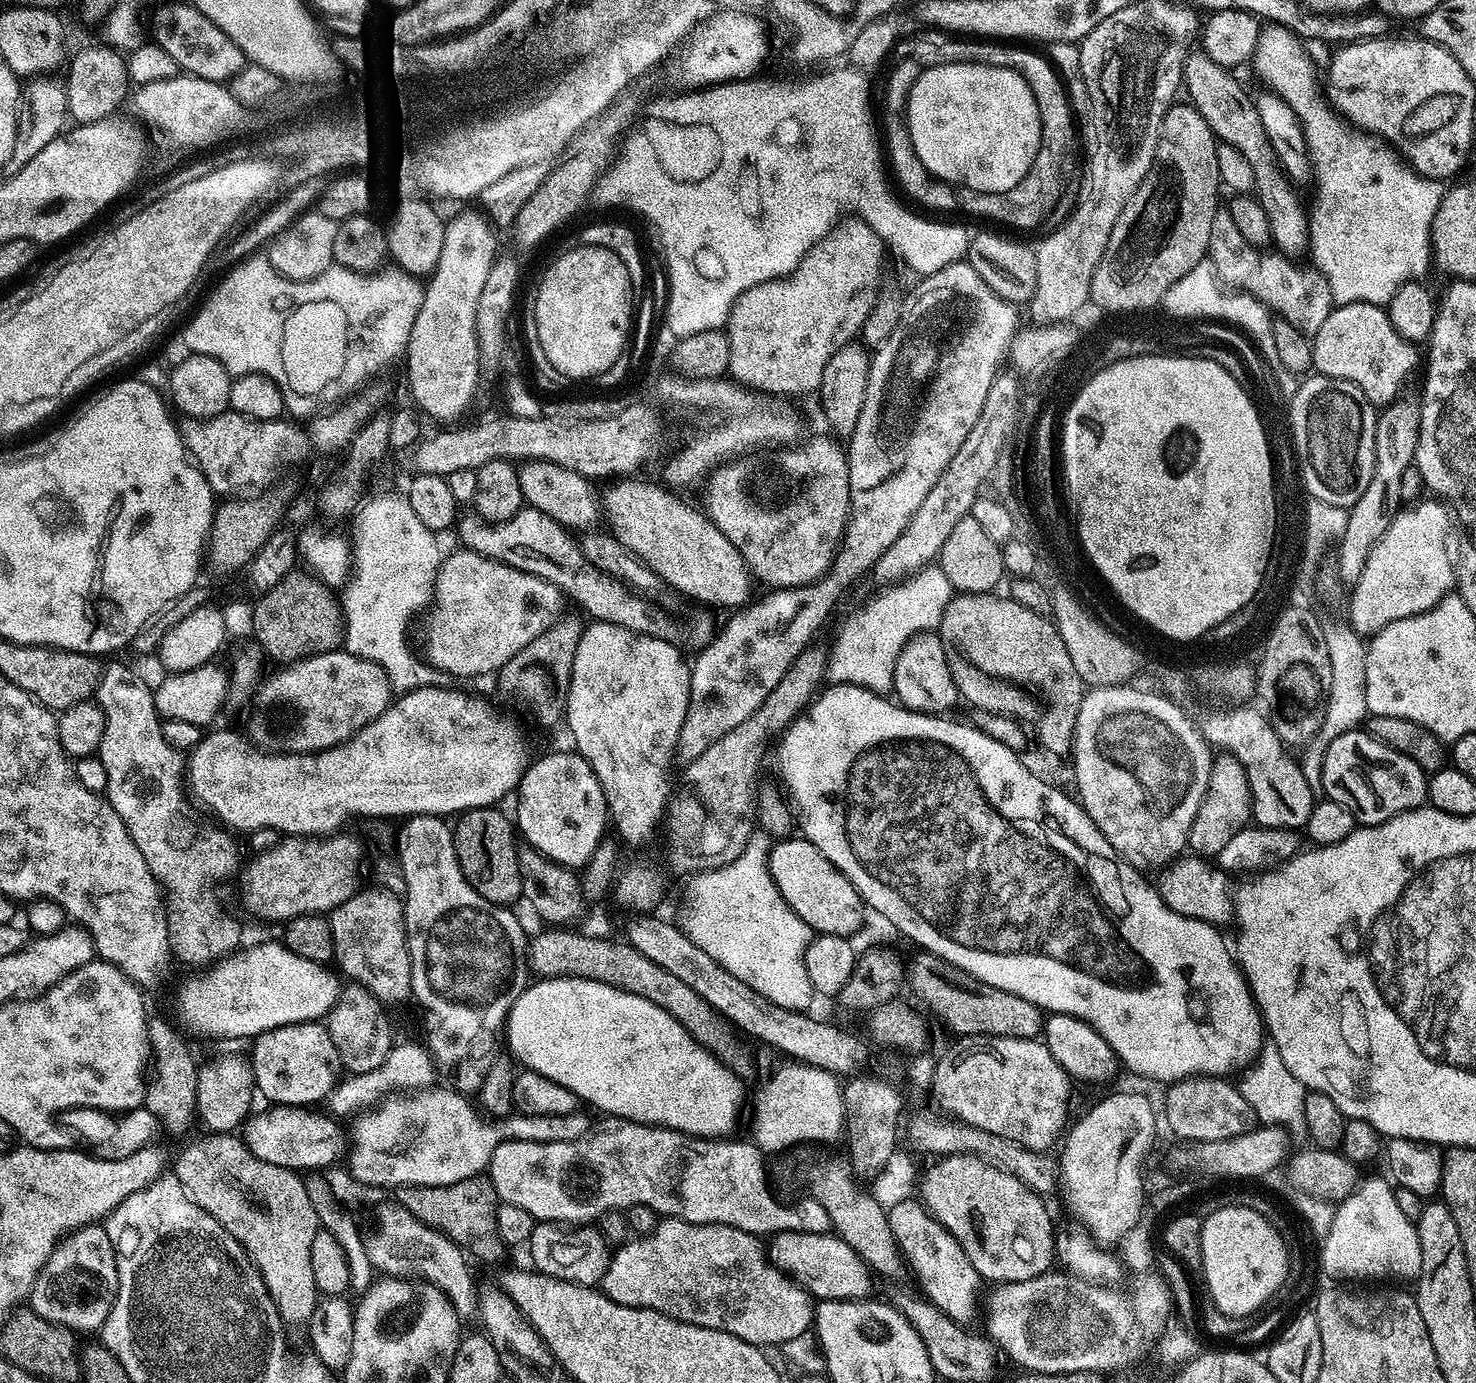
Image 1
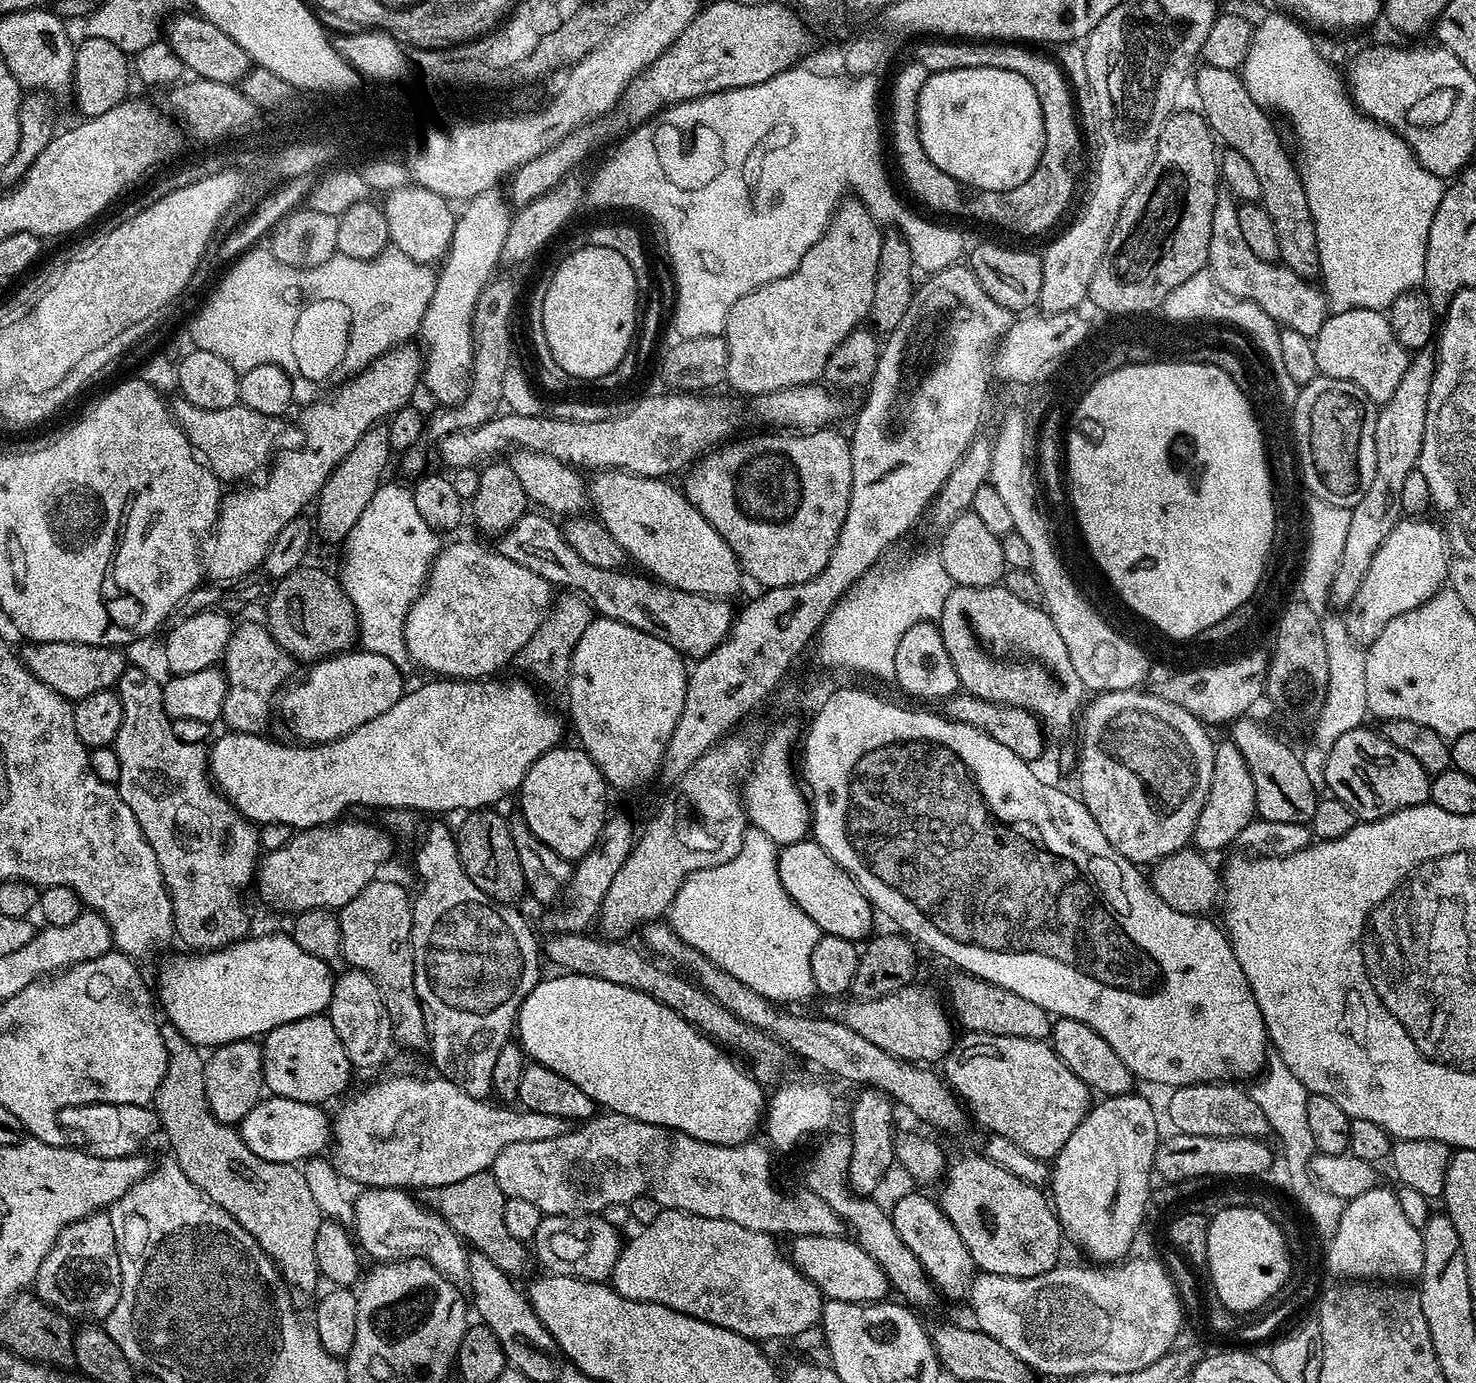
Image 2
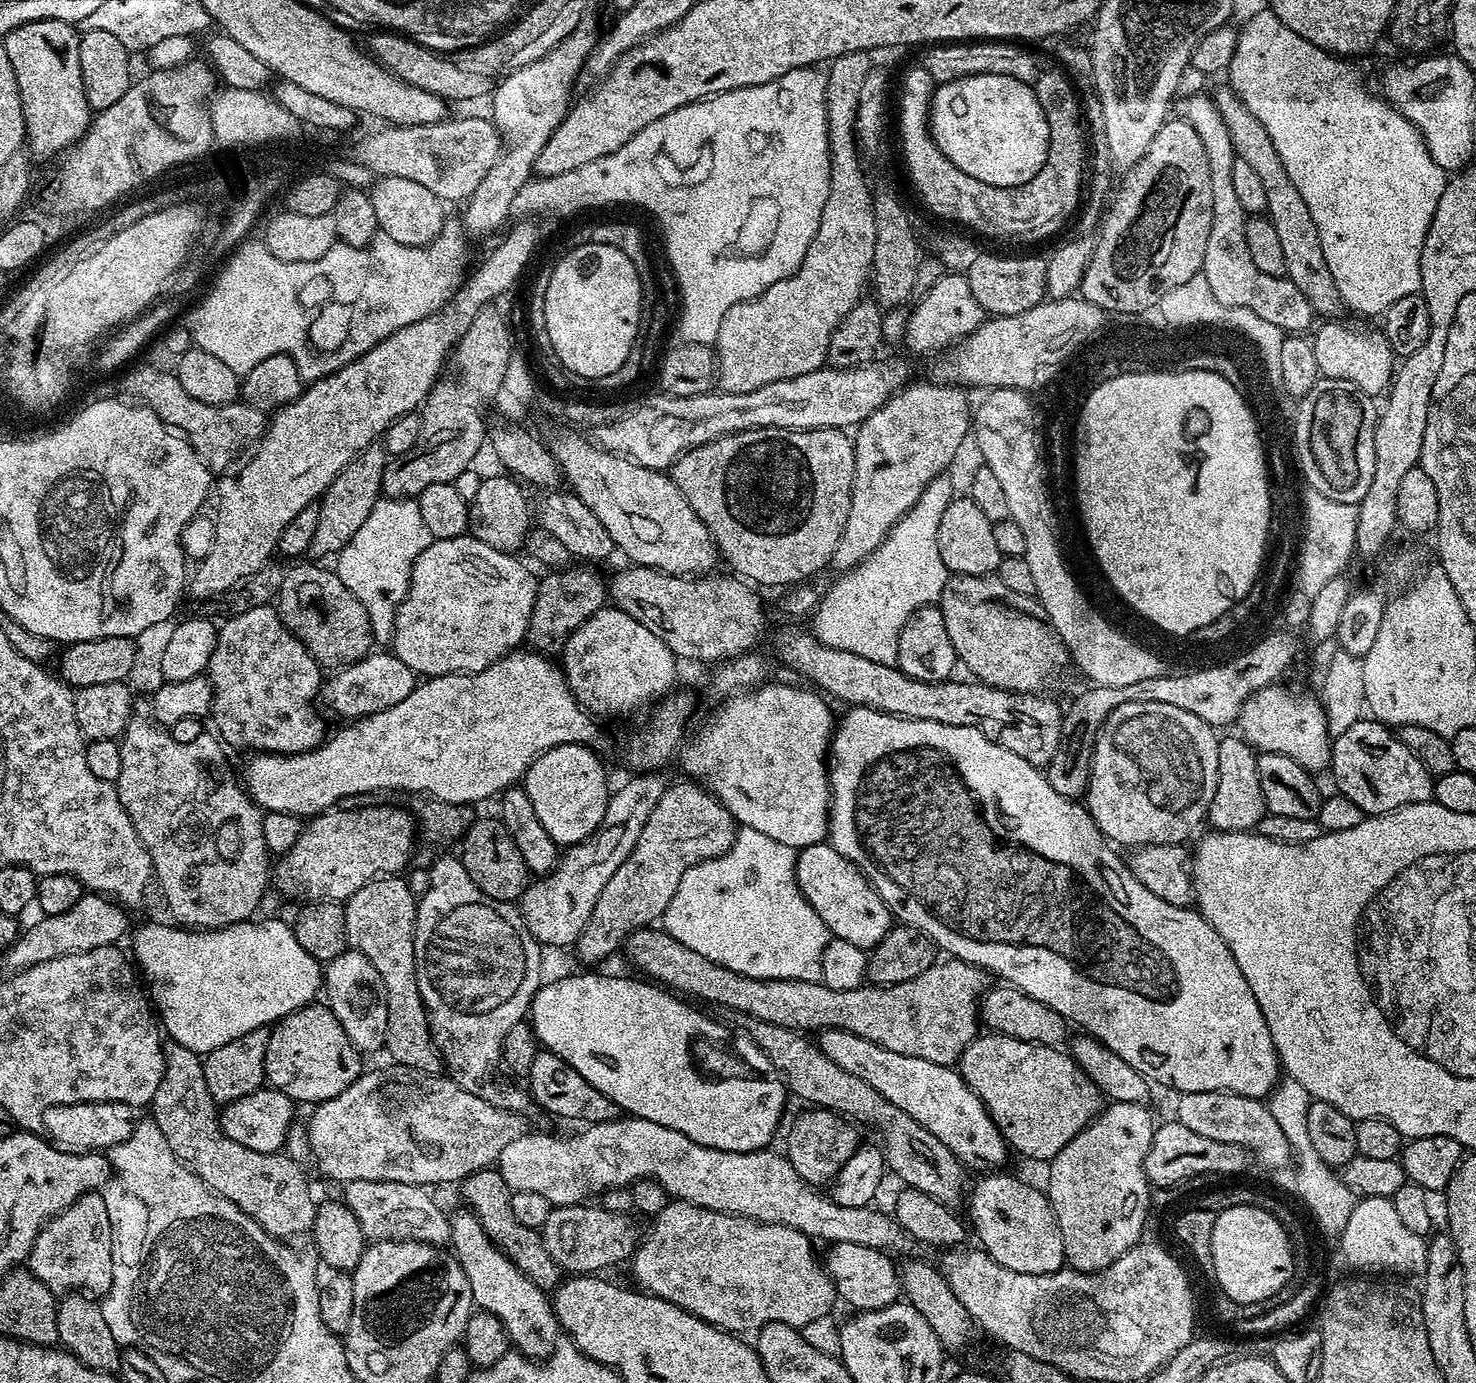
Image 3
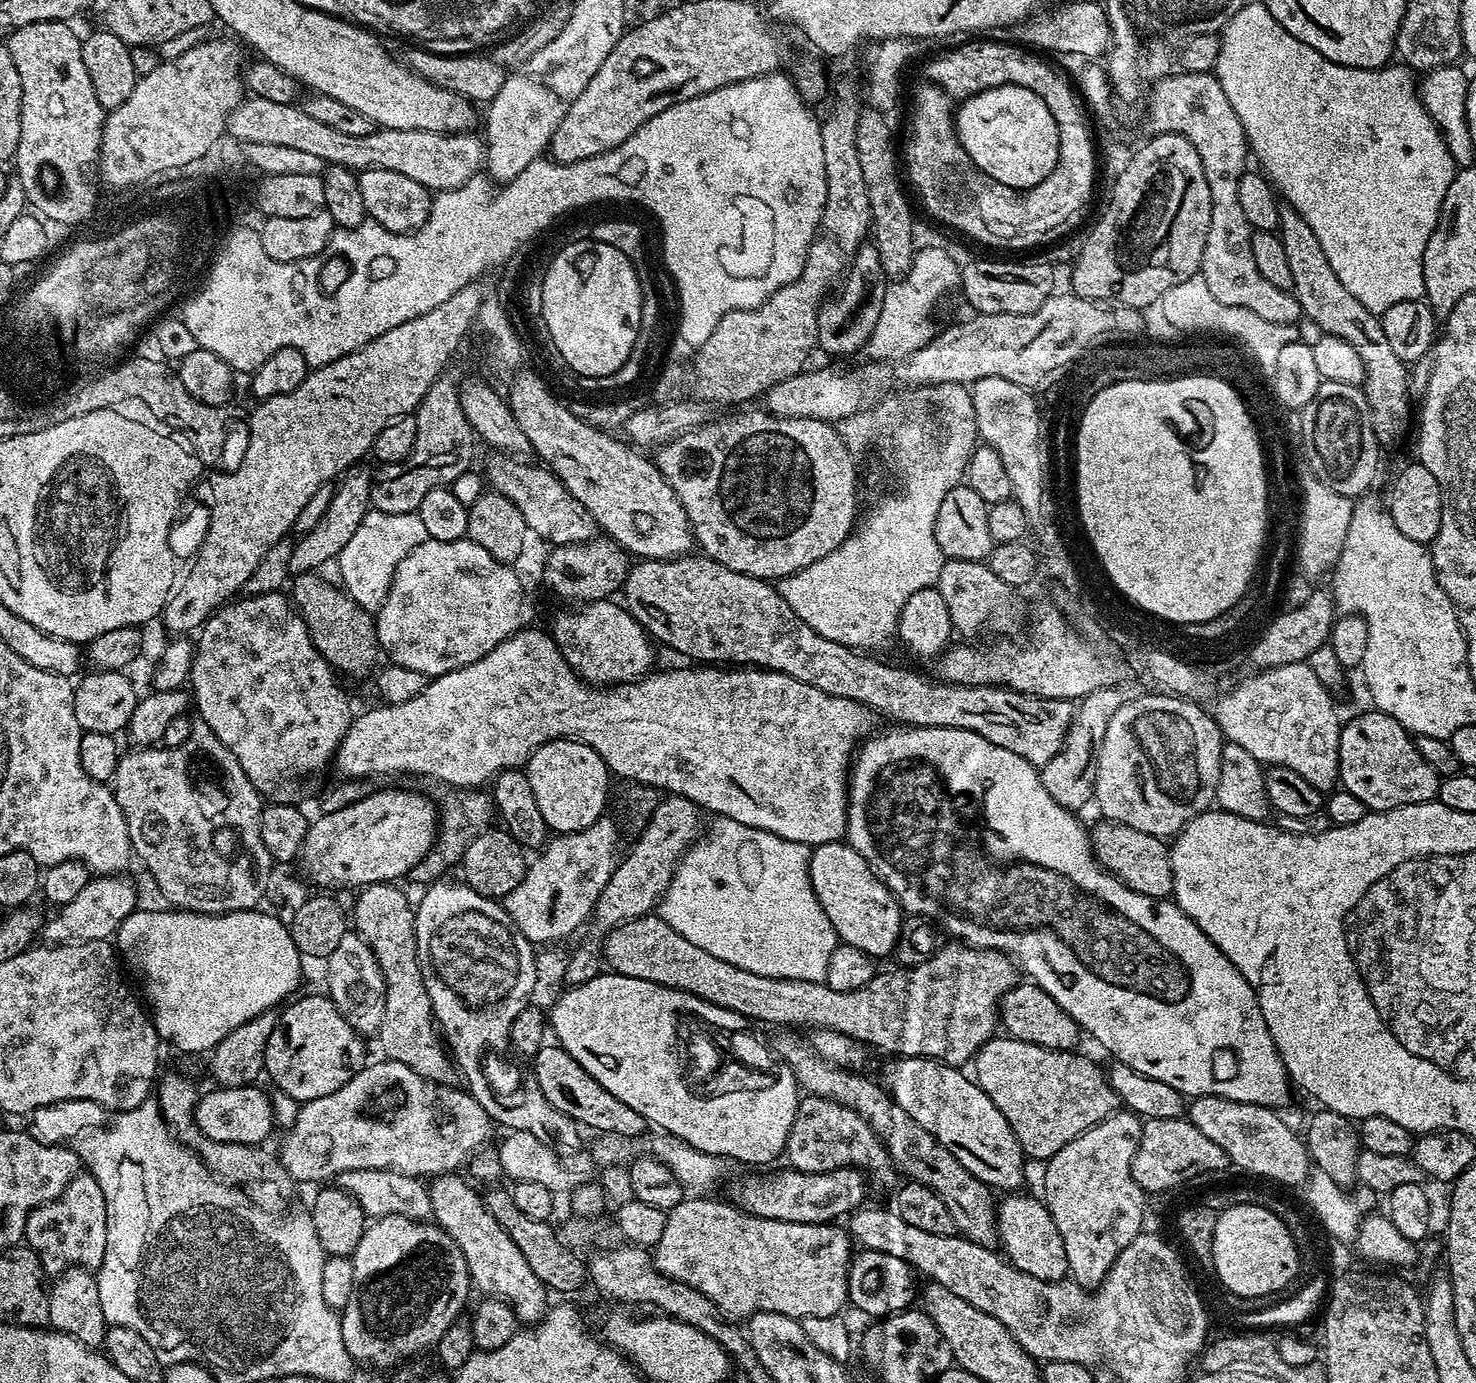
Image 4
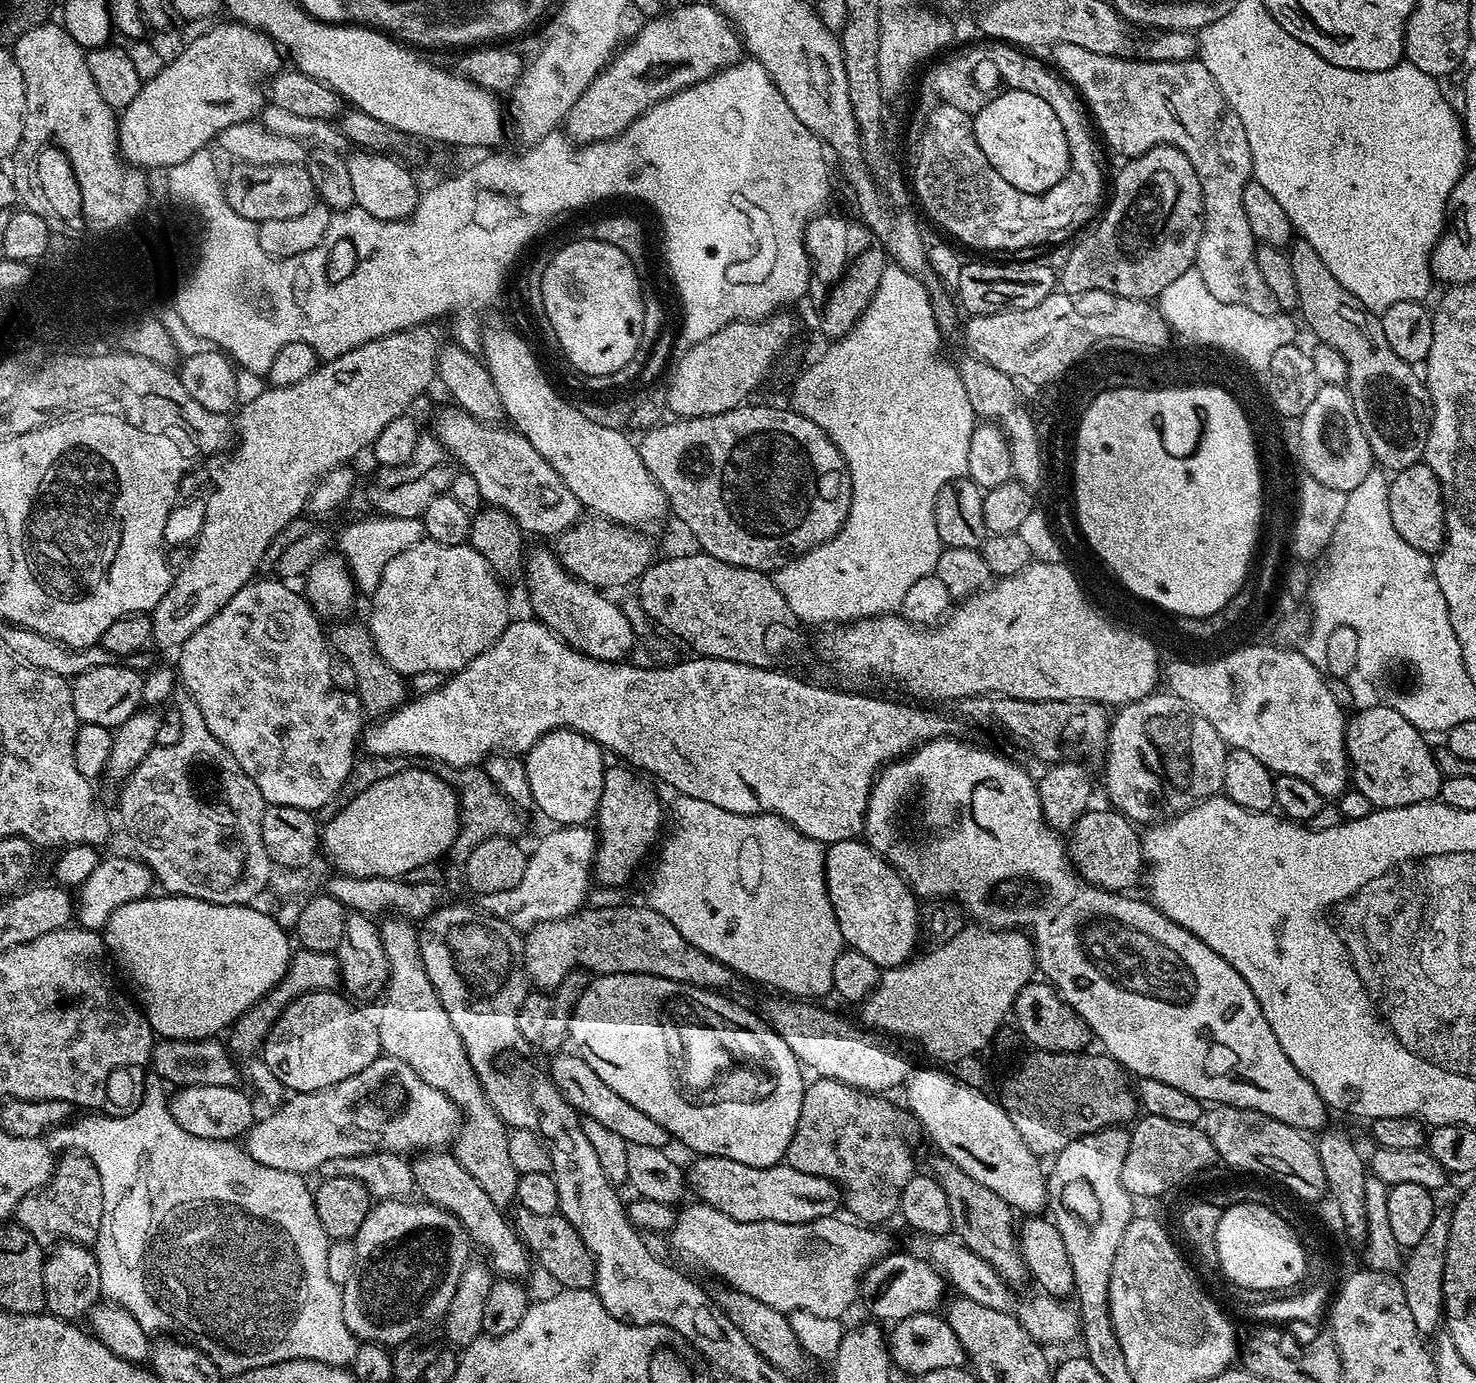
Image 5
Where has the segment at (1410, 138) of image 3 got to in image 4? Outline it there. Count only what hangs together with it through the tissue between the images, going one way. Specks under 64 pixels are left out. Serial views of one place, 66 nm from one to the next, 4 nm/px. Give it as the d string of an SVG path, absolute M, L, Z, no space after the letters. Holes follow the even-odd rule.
M1245 2L1242 10L1230 18L1230 22L1219 33L1220 49L1214 75L1222 90L1226 90L1226 98L1230 98L1230 106L1234 106L1234 114L1242 122L1244 132L1248 136L1248 147L1254 160L1265 176L1272 181L1272 187L1282 197L1283 203L1293 208L1302 218L1306 218L1306 226L1314 230L1314 238L1322 245L1322 254L1326 254L1326 262L1330 262L1334 274L1338 274L1338 282L1366 306L1366 310L1383 314L1394 306L1394 302L1418 300L1424 296L1424 279L1422 278L1422 254L1426 250L1426 242L1430 242L1430 234L1434 234L1436 223L1442 210L1442 202L1446 198L1446 190L1456 177L1458 165L1446 146L1440 127L1424 108L1420 100L1417 81L1412 81L1413 73L1407 67L1392 68L1351 68L1330 62L1330 58L1322 58L1318 50L1306 46L1306 42L1298 42L1290 30L1286 30L1266 10L1262 2Z

